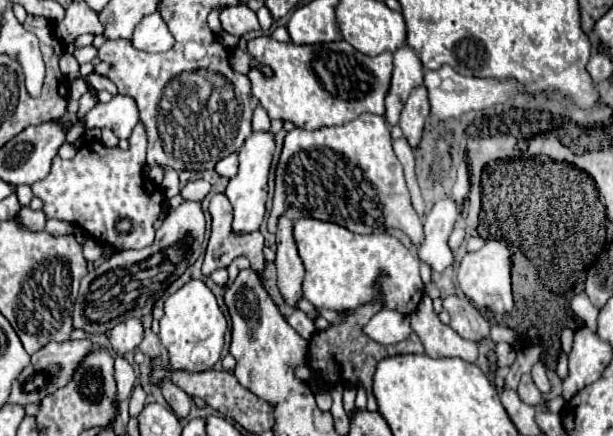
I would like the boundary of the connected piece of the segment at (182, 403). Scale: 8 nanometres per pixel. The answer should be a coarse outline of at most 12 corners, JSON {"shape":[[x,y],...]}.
{"shape":[[164,382],[168,406],[178,418],[188,418],[192,400],[176,384]]}

